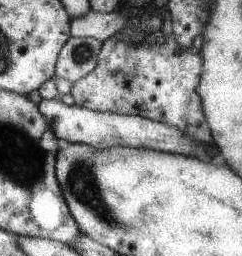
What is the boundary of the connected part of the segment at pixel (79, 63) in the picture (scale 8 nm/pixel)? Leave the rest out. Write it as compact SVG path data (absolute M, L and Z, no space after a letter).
M70 36L58 56L55 77L71 83L79 81L95 69L102 42L93 38Z

